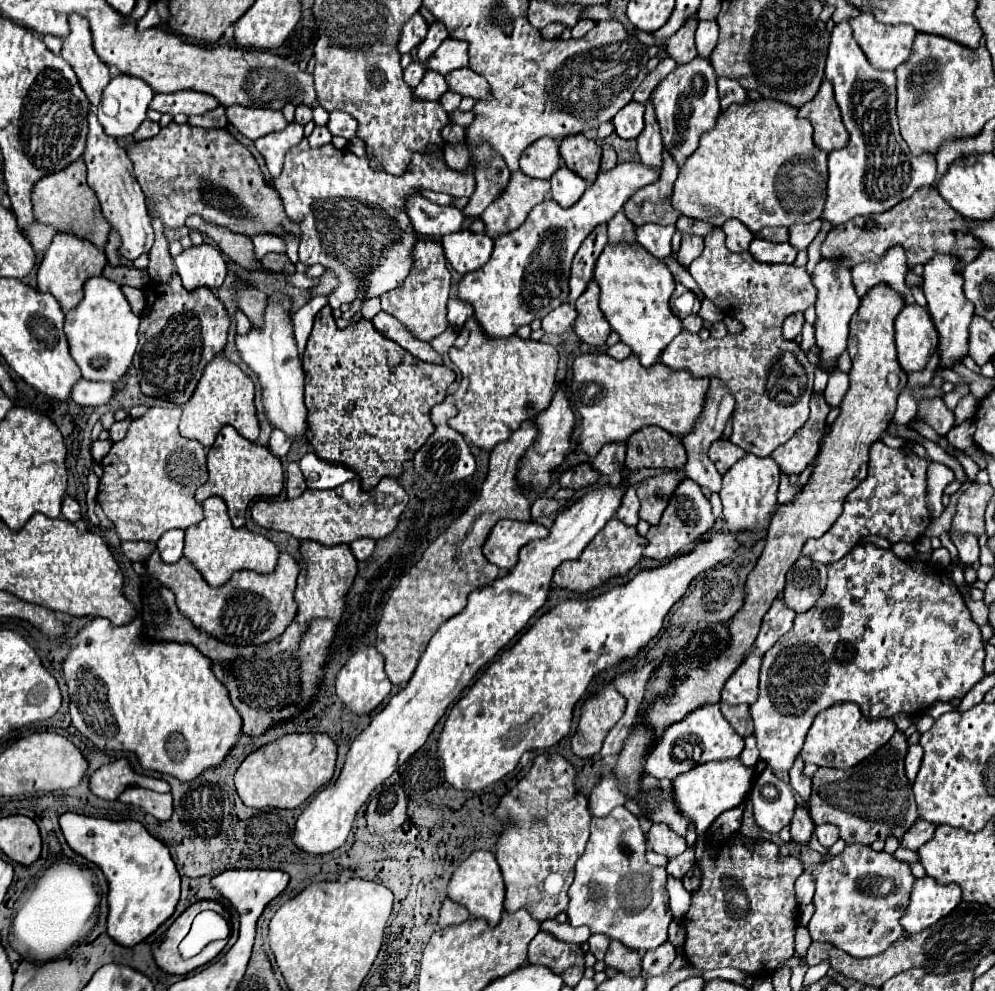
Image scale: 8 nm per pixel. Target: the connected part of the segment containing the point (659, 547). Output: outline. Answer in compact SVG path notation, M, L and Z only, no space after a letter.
M682 479L680 485L674 491L676 495L672 495L660 523L656 527L650 527L650 531L646 533L646 547L644 547L644 555L664 561L670 557L676 557L684 545L698 541L712 525L714 525L714 515L712 515L712 507L710 501L704 497L704 493L700 491L698 483L694 483L692 479Z

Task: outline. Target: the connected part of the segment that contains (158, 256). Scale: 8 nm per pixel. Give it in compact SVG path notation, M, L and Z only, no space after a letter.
M152 221L156 239L154 245L150 249L150 265L148 265L148 273L154 281L166 281L170 279L170 275L174 273L174 261L168 253L168 241L164 237L164 229L158 221Z

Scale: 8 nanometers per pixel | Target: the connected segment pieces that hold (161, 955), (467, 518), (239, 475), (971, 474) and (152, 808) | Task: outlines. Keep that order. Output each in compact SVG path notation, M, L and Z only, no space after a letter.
M177 918L161 936L162 939L158 945L152 949L152 957L162 971L166 971L170 975L188 975L190 971L210 963L227 944L228 940L218 940L215 941L215 944L207 945L196 957L180 959L178 943L187 935L191 924L192 921L189 921L189 925L180 925L180 928L178 928Z
M536 419L524 421L518 431L510 435L508 441L498 443L490 451L488 475L482 485L482 493L476 503L468 507L458 521L452 523L422 555L422 559L400 579L398 587L386 601L382 617L378 621L376 649L386 661L386 673L394 685L404 685L410 681L420 655L424 653L428 641L438 631L438 627L450 617L458 615L466 607L466 597L478 587L490 585L498 567L492 565L482 555L482 543L496 521L500 519L530 519L530 503L520 491L518 483L518 461L524 457L530 445L534 445L538 435Z
M224 425L218 433L214 445L208 449L208 481L196 489L196 501L218 495L228 505L228 515L234 527L242 527L244 511L254 497L276 497L284 487L284 469L278 457L270 453L268 447L242 439L242 435L232 427Z
M958 450L952 452L952 457L954 457L956 460L960 462L969 479L972 479L972 481L975 481L976 475L979 471L979 468L976 465L976 463L970 457L964 455Z
M130 787L118 799L122 803L130 803L130 805L144 809L156 819L170 819L172 815L172 795L170 793L154 793L150 789Z

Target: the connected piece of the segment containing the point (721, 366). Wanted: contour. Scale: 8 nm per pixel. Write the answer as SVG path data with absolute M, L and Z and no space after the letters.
M714 227L704 237L704 243L706 245L702 255L690 265L690 275L694 277L702 293L714 305L718 305L726 315L738 319L744 325L744 329L736 335L726 335L722 339L706 339L706 341L684 329L662 353L662 363L668 365L670 369L688 369L694 377L720 379L736 399L736 409L732 415L734 433L730 435L730 439L746 453L766 457L774 451L774 447L786 443L808 419L808 401L810 401L816 367L806 359L806 353L798 347L796 341L784 339L782 323L788 315L814 307L816 291L804 267L784 265L784 263L760 263L750 253L728 251L724 243L722 227Z

